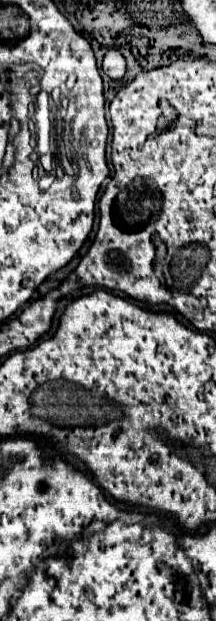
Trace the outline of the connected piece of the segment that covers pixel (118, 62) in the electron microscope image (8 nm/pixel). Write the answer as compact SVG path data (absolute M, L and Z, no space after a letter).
M107 49L103 57L103 71L111 79L121 79L125 75L125 57L121 55L119 49Z

